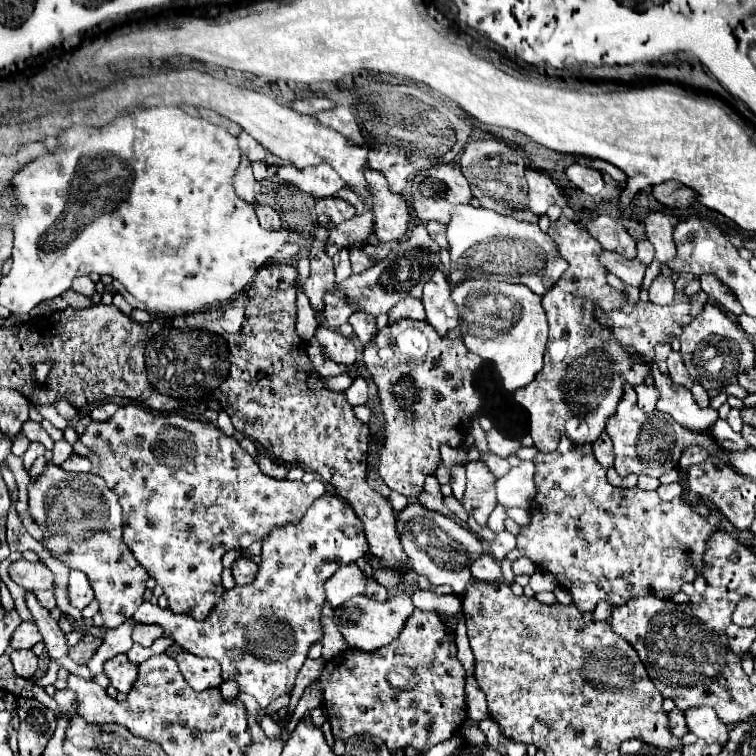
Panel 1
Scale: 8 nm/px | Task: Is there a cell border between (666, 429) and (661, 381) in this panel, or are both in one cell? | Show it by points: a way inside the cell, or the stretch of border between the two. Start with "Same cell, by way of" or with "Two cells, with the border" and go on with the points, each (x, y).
Two cells, with the border (656, 409), (669, 414), (673, 421), (678, 422), (682, 426), (689, 426), (691, 429), (709, 433)

